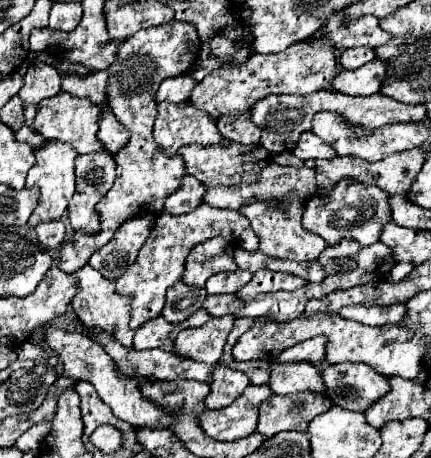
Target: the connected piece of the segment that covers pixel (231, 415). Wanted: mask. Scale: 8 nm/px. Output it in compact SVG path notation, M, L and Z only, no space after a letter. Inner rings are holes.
M249 385L233 405L219 411L205 409L201 415L197 415L199 427L217 441L239 441L243 437L249 437L257 425L259 403L269 399L271 395L273 391L269 389L269 385Z

